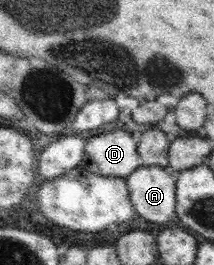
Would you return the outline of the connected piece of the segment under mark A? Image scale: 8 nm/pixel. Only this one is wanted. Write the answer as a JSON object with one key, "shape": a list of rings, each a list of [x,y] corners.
{"shape":[[[143,165],[125,179],[135,212],[144,220],[171,222],[176,206],[174,177],[164,167]]]}

